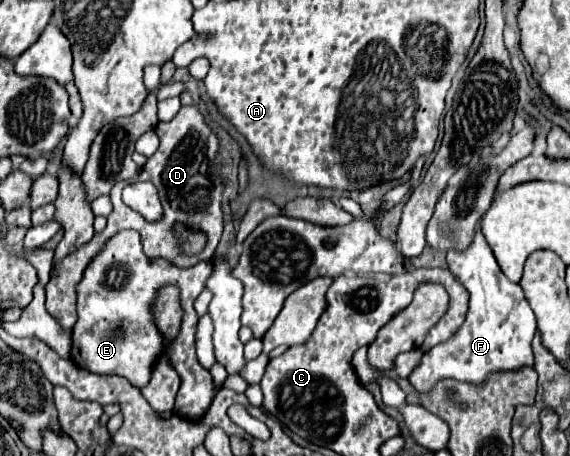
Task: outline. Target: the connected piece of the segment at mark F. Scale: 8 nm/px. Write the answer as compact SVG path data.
M481 222L475 226L475 238L465 250L447 252L449 270L461 280L469 292L469 312L463 326L447 342L437 344L425 352L421 364L411 372L409 382L417 392L431 392L439 380L453 378L469 384L485 384L493 372L513 372L521 368L533 368L535 358L531 340L537 324L531 306L525 302L523 288L507 280L501 272L485 236L481 234Z

